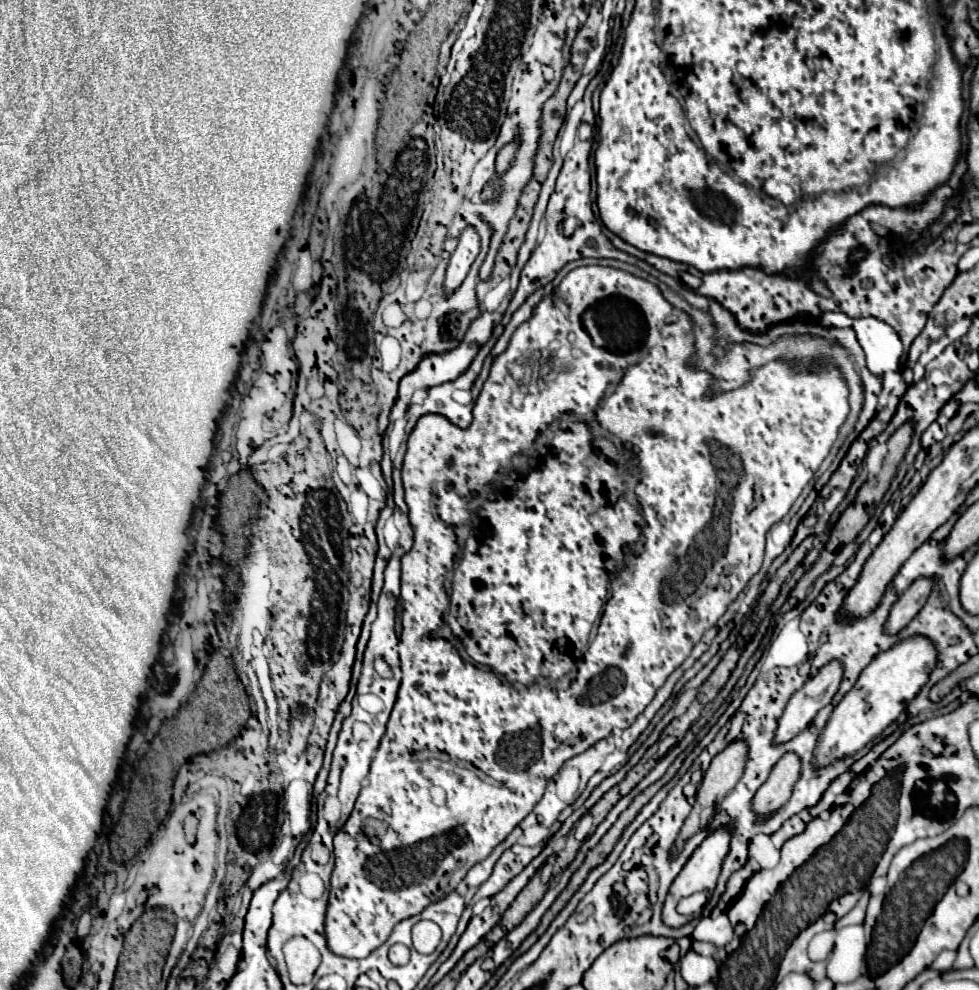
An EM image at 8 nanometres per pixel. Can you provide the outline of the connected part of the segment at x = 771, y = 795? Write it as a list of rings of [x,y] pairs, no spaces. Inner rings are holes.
[[[787,752],[775,764],[767,782],[757,790],[757,794],[753,798],[755,812],[761,818],[765,818],[765,816],[769,816],[769,812],[775,812],[777,808],[781,808],[789,800],[791,790],[793,790],[795,782],[799,780],[799,774],[801,774],[799,756],[793,752]]]

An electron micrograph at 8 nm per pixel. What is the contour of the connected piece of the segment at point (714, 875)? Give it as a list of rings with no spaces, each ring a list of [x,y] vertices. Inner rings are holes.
[[[721,826],[717,828],[715,832],[711,832],[703,842],[701,846],[691,854],[691,858],[687,860],[687,864],[683,866],[683,870],[679,872],[679,876],[673,880],[671,888],[669,888],[669,894],[665,898],[665,904],[663,904],[663,920],[665,924],[673,926],[673,928],[679,928],[683,924],[687,924],[691,918],[689,916],[683,916],[679,914],[675,908],[677,908],[677,902],[681,896],[689,896],[693,892],[699,892],[699,890],[709,890],[713,892],[715,884],[717,884],[717,878],[719,878],[719,872],[721,872],[721,864],[723,864],[723,858],[727,856],[729,852],[729,842],[731,842],[731,828],[729,826]]]

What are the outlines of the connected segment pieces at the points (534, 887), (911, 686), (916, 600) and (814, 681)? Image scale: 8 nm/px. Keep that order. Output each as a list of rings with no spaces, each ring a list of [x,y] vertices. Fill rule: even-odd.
[[[533,876],[529,884],[519,892],[519,896],[513,900],[513,904],[507,908],[507,930],[513,930],[521,920],[535,908],[535,904],[545,896],[547,884],[541,882],[539,876]]]
[[[909,636],[889,650],[877,654],[871,664],[861,672],[855,686],[845,694],[845,698],[835,706],[815,752],[815,764],[827,766],[839,758],[859,752],[865,744],[873,742],[897,716],[907,708],[907,704],[917,696],[917,692],[927,682],[931,668],[937,664],[937,650],[933,642],[925,636]]]
[[[917,578],[895,602],[895,606],[891,608],[889,620],[885,624],[889,634],[897,634],[901,628],[905,628],[913,616],[917,616],[917,612],[923,608],[923,604],[927,602],[931,590],[933,590],[935,578]]]
[[[839,660],[827,662],[813,678],[809,678],[805,686],[791,696],[779,720],[775,736],[777,744],[791,740],[793,736],[797,736],[797,732],[807,728],[815,718],[815,714],[819,712],[819,708],[831,702],[831,698],[839,690],[841,680],[843,680],[843,666]]]

